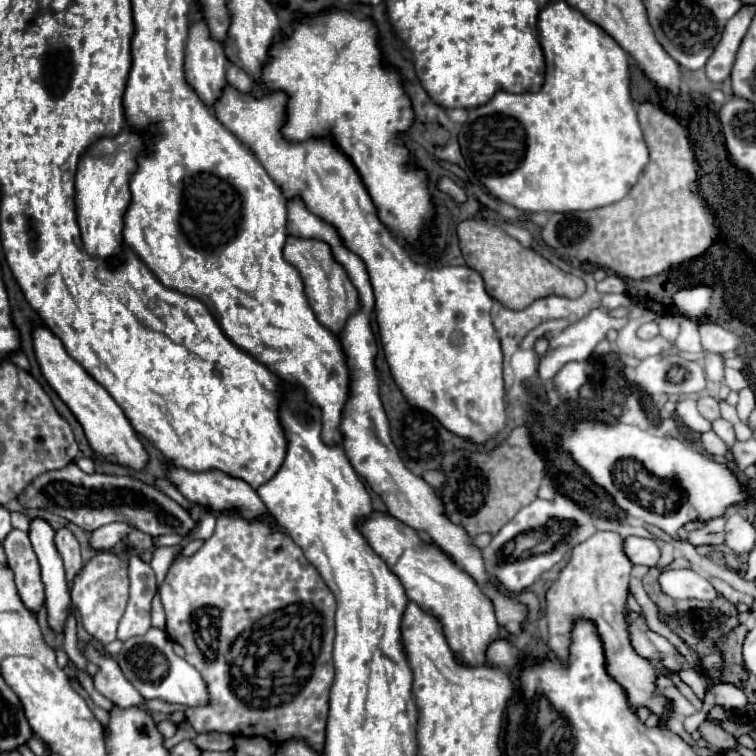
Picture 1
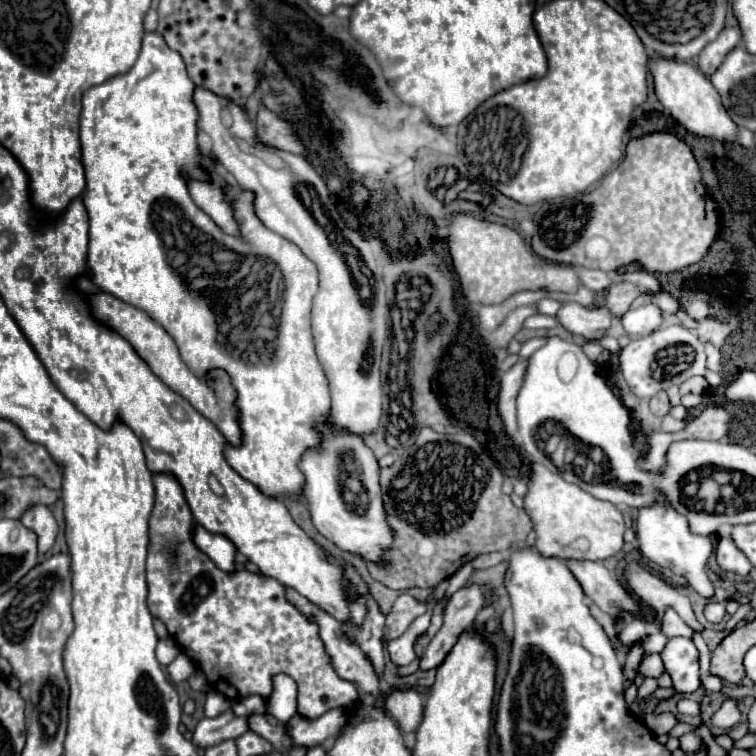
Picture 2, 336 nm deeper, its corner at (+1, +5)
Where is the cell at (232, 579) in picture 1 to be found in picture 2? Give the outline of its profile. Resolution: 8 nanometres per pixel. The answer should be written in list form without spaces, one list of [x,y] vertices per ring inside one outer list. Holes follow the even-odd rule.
[[[154,475],[156,501],[150,515],[150,549],[148,549],[148,609],[158,617],[178,647],[192,657],[196,669],[208,679],[208,685],[226,695],[228,699],[242,699],[260,695],[268,699],[274,691],[274,675],[290,675],[298,685],[298,713],[308,719],[316,719],[334,707],[350,705],[358,699],[356,685],[342,679],[324,647],[318,633],[318,625],[298,611],[294,603],[286,599],[286,589],[276,579],[262,573],[250,573],[246,569],[226,573],[214,565],[214,561],[202,553],[192,539],[192,513],[184,499],[182,487],[172,475]]]

